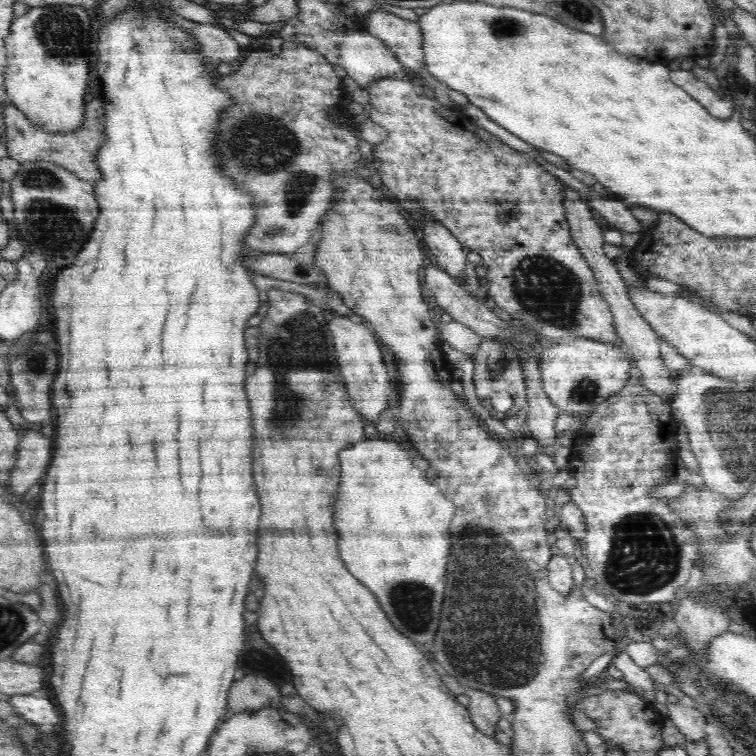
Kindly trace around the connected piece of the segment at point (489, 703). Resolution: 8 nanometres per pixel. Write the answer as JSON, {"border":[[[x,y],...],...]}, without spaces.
{"border":[[[476,688],[466,689],[465,694],[470,698],[468,707],[471,720],[482,734],[494,739],[498,721],[502,718],[499,707],[496,705],[496,696],[487,691]]]}

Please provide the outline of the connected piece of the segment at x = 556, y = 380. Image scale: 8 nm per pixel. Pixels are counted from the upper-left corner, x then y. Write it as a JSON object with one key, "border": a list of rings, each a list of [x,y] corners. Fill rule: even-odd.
{"border":[[[598,339],[576,340],[574,344],[554,343],[552,348],[544,350],[538,362],[542,366],[544,392],[562,412],[570,415],[588,414],[602,399],[624,387],[632,363],[623,348],[614,348],[614,344]]]}

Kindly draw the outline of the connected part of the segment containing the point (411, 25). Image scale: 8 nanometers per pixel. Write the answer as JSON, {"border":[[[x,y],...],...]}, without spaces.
{"border":[[[382,10],[374,11],[374,14],[368,16],[366,32],[384,41],[400,61],[403,70],[410,75],[420,75],[425,60],[421,48],[421,32],[416,21]]]}

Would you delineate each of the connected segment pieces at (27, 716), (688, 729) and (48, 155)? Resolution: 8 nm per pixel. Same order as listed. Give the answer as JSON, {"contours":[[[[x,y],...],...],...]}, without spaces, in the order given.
{"contours":[[[[45,689],[36,690],[30,695],[12,696],[8,702],[16,714],[35,725],[56,726],[56,722],[60,722],[60,717],[56,714],[56,706],[52,705],[52,700]]],[[[681,701],[678,704],[666,704],[668,718],[674,722],[676,728],[685,736],[688,742],[702,741],[708,733],[706,717],[700,709]]],[[[95,96],[87,105],[87,121],[78,132],[64,132],[62,134],[44,132],[44,129],[36,128],[32,122],[28,122],[16,106],[6,103],[2,107],[4,115],[4,146],[8,155],[18,163],[28,163],[37,161],[53,162],[66,169],[70,169],[72,174],[85,181],[96,182],[100,180],[101,172],[96,164],[96,154],[106,142],[102,127],[104,120],[104,110],[106,103],[101,96]]]]}

